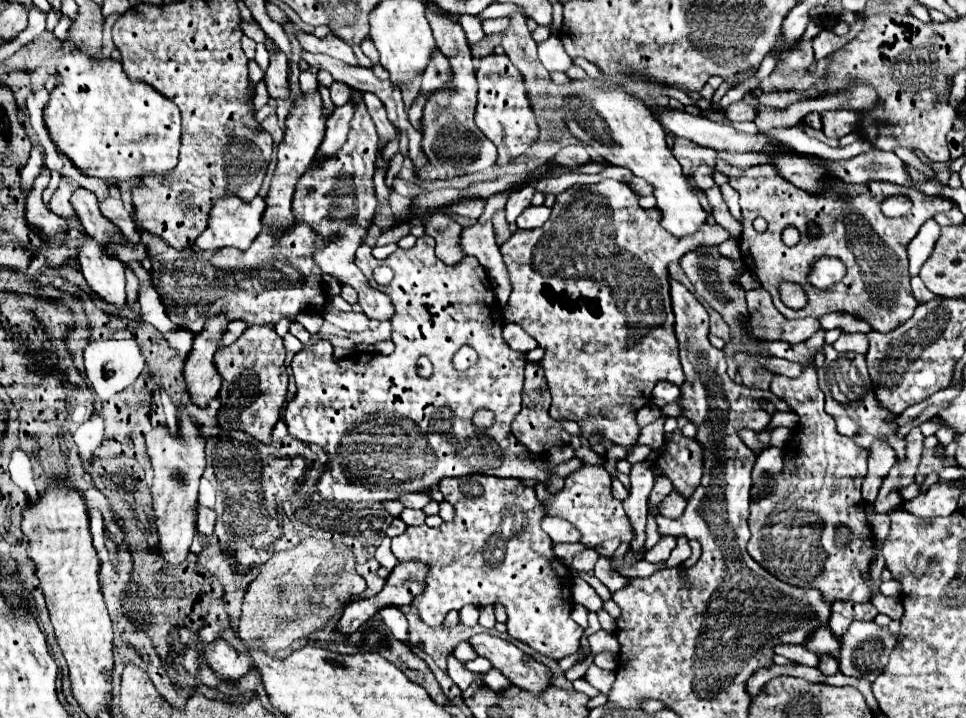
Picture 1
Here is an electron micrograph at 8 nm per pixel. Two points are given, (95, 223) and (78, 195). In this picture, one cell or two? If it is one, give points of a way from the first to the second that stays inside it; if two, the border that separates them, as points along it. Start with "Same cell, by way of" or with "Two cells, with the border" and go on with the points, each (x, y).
Same cell, by way of (90, 202)

